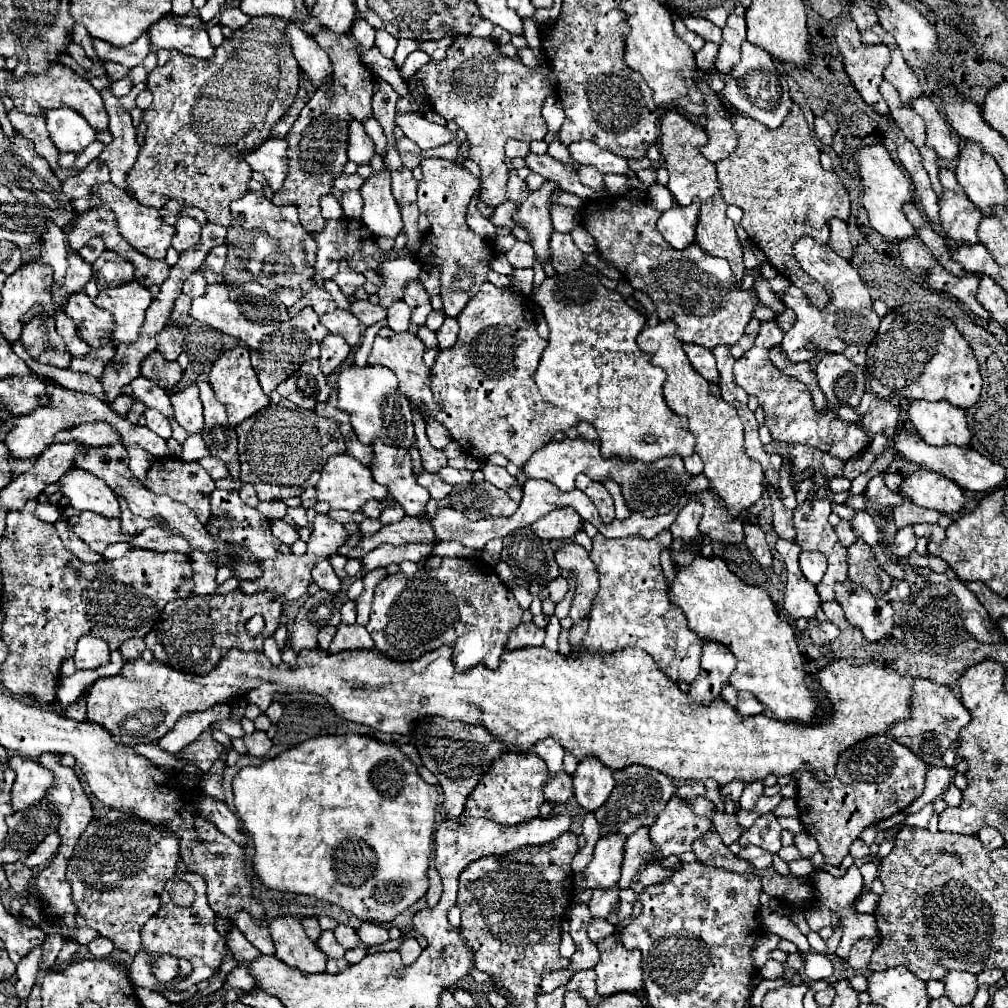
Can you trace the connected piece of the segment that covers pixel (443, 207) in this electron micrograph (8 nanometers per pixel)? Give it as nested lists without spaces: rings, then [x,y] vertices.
[[[425,158],[421,162],[421,170],[423,180],[419,182],[417,206],[419,212],[427,216],[431,230],[417,254],[417,260],[422,265],[439,268],[443,308],[447,316],[455,318],[479,292],[479,286],[487,282],[489,262],[495,258],[493,246],[473,232],[465,222],[469,200],[479,186],[479,178],[475,178],[463,166],[457,166],[455,162],[443,158]]]

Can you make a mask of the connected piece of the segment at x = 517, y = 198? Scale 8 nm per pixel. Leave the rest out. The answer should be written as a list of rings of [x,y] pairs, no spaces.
[[[513,170],[509,176],[509,184],[507,184],[507,198],[521,204],[527,200],[527,196],[529,196],[529,188],[527,188],[525,180],[521,180]]]

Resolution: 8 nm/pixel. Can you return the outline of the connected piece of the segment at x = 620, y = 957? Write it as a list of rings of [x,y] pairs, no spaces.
[[[613,936],[597,944],[601,960],[595,966],[597,994],[611,996],[617,992],[635,992],[641,988],[641,952],[627,950]]]

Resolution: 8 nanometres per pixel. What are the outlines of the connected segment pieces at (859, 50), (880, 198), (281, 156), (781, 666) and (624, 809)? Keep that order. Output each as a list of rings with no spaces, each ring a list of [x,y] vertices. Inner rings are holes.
[[[843,20],[839,26],[837,26],[837,32],[835,32],[835,40],[837,40],[837,46],[841,50],[841,56],[843,56],[843,64],[845,64],[845,72],[847,76],[851,78],[853,86],[857,88],[857,92],[861,94],[861,98],[881,116],[885,116],[889,112],[885,100],[881,98],[879,94],[879,84],[883,82],[883,68],[889,64],[889,48],[885,44],[875,44],[875,46],[865,46],[861,44],[859,40],[859,30],[857,30],[857,24],[853,24],[853,20]]]
[[[869,144],[861,146],[853,152],[853,160],[857,164],[857,174],[861,176],[863,182],[863,208],[867,210],[869,224],[873,230],[877,230],[881,236],[887,240],[901,240],[901,238],[911,238],[915,236],[915,228],[907,222],[903,214],[903,204],[911,202],[911,180],[909,176],[901,170],[899,164],[893,162],[889,152],[885,150],[883,144]]]
[[[269,138],[259,150],[247,154],[247,164],[265,176],[273,192],[283,186],[287,176],[287,146],[285,138]]]
[[[697,556],[691,564],[687,566],[675,566],[675,578],[669,582],[669,598],[673,604],[677,604],[689,622],[689,628],[697,632],[703,640],[715,640],[723,646],[727,646],[735,658],[737,658],[737,668],[729,676],[729,684],[741,692],[747,690],[751,692],[761,704],[765,704],[779,720],[797,720],[797,722],[811,722],[815,720],[815,708],[817,700],[813,696],[813,690],[807,688],[807,674],[803,670],[803,654],[799,652],[797,640],[795,640],[795,630],[777,616],[775,606],[769,598],[769,592],[759,588],[759,586],[749,586],[741,582],[725,564],[723,558],[711,556],[703,558]]]
[[[629,766],[625,770],[613,772],[613,778],[615,778],[617,786],[613,788],[605,806],[595,812],[595,818],[599,822],[603,836],[617,834],[617,832],[629,836],[641,826],[653,826],[659,812],[665,808],[665,804],[677,792],[677,786],[673,784],[673,780],[669,776],[665,776],[657,770],[651,770],[651,768],[645,768],[645,766]]]

